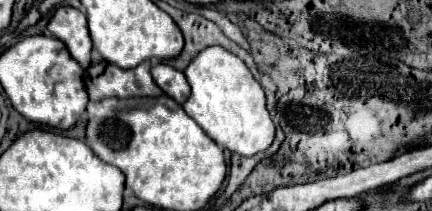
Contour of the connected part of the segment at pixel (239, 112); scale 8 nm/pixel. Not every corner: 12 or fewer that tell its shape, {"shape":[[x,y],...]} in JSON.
{"shape":[[208,46],[182,108],[216,144],[254,156],[276,128],[238,56]]}

